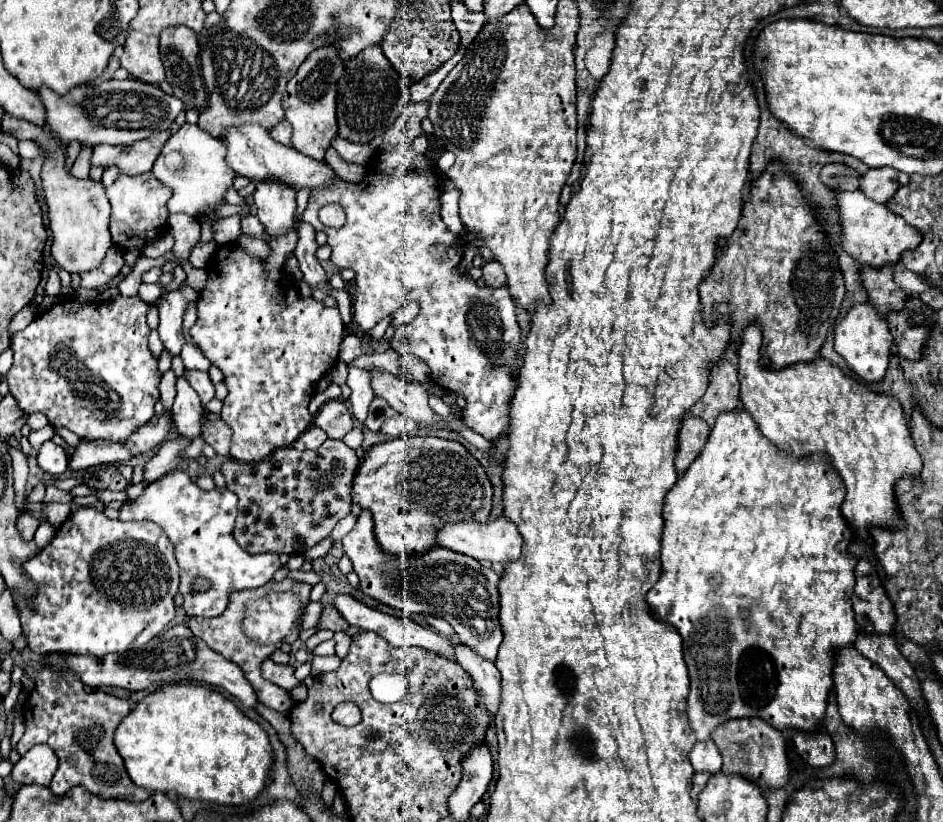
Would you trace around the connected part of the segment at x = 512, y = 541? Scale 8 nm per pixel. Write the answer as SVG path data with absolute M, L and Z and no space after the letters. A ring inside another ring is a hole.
M499 516L493 524L477 524L477 522L443 522L437 526L437 544L453 550L457 554L467 554L475 560L485 562L511 562L521 556L523 538L517 532L517 526L509 522L505 516Z

